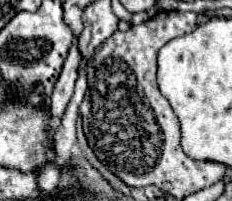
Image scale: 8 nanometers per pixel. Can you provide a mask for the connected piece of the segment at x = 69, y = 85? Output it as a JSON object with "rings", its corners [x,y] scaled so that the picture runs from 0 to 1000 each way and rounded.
{"rings":[[[332,189],[315,209],[315,229],[297,239],[297,279],[272,318],[272,348],[263,348],[263,378],[254,398],[237,408],[237,438],[228,438],[228,468],[220,468],[220,567],[263,587],[306,478],[315,478],[315,448],[323,448],[323,408],[332,408],[332,378],[341,378],[341,328],[349,328],[349,259],[341,259],[341,229],[332,229]]]}

